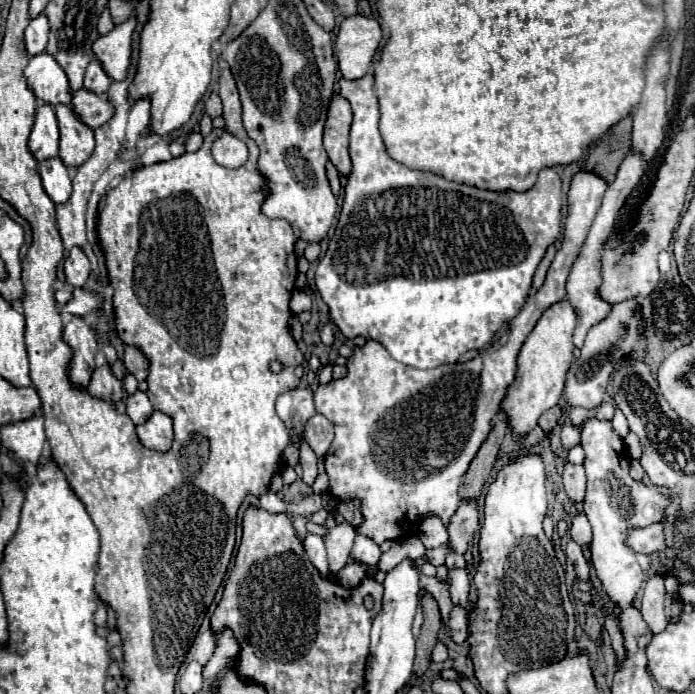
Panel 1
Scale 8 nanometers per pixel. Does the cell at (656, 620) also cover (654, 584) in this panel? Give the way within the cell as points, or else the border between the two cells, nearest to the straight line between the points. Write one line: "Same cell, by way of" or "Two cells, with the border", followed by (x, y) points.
Same cell, by way of (658, 602)

